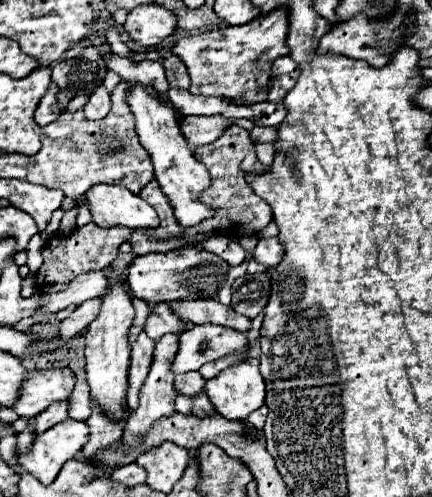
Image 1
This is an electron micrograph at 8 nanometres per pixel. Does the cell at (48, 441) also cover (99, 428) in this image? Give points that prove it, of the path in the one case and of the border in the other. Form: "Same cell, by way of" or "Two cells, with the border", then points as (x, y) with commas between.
Two cells, with the border (78, 457), (78, 454), (82, 450), (82, 447), (86, 445), (89, 439), (89, 427), (86, 421)

